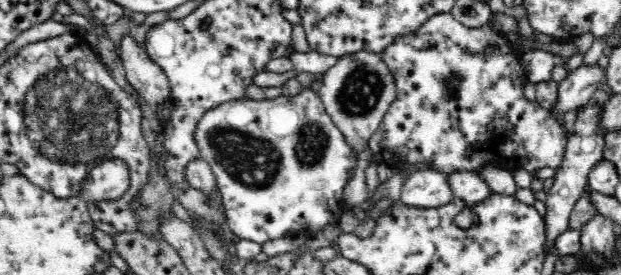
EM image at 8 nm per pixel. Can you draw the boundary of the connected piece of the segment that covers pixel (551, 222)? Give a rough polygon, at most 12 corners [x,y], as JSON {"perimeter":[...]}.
{"perimeter":[[600,104],[580,108],[545,205],[546,242],[568,230],[603,158]]}

